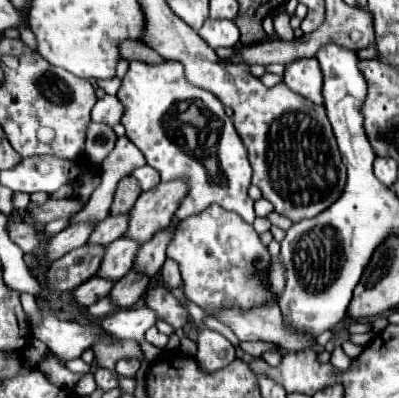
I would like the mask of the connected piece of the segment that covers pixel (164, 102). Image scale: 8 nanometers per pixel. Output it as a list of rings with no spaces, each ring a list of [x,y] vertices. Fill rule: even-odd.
[[[180,62],[130,64],[118,98],[124,106],[120,122],[126,128],[126,136],[144,154],[146,164],[156,168],[162,180],[188,176],[190,192],[176,210],[174,220],[184,220],[218,204],[236,212],[244,222],[254,222],[254,200],[248,198],[252,168],[246,148],[232,118],[226,116],[224,104],[212,92],[190,84]]]

